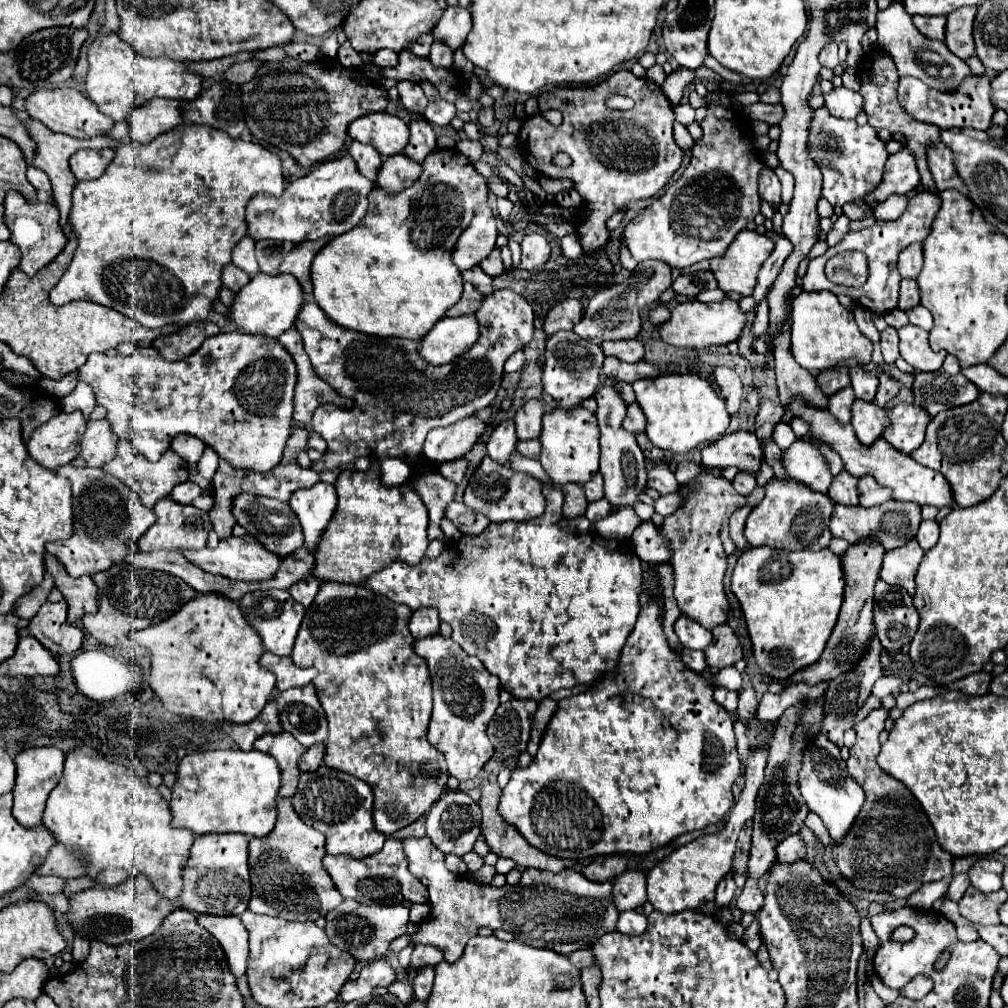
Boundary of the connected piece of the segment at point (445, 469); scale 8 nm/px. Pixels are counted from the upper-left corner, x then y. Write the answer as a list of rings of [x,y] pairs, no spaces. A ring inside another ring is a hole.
[[[462,457],[462,459],[454,459],[454,461],[450,461],[450,463],[442,463],[440,467],[438,467],[438,471],[446,477],[446,479],[450,479],[450,481],[454,481],[454,483],[460,483],[462,479],[464,479],[464,475],[466,475],[466,471],[468,471],[468,461]]]

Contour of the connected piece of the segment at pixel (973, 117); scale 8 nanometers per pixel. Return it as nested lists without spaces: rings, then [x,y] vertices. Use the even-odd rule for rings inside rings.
[[[968,75],[966,83],[958,87],[958,91],[934,91],[926,87],[922,81],[912,81],[910,77],[900,77],[898,85],[898,99],[900,105],[920,121],[928,121],[938,125],[940,129],[960,129],[960,127],[974,127],[986,131],[992,125],[992,115],[996,111],[994,103],[990,101],[990,81],[988,75]]]

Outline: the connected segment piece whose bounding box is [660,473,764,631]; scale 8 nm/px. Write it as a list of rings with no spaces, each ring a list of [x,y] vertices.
[[[700,473],[686,487],[690,489],[690,493],[682,497],[682,507],[678,507],[672,515],[664,517],[660,531],[662,535],[666,535],[670,543],[668,547],[672,551],[670,565],[674,569],[674,597],[678,609],[682,611],[682,615],[702,623],[702,627],[710,631],[716,625],[726,623],[728,619],[728,599],[722,585],[722,577],[726,573],[726,553],[718,537],[720,523],[744,503],[758,505],[758,501],[764,497],[764,487],[756,487],[752,495],[742,497],[730,481],[714,477],[710,473]]]

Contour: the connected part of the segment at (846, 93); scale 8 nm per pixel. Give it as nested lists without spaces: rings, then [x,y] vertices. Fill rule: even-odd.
[[[834,87],[824,95],[824,107],[840,119],[854,119],[862,111],[862,95],[846,87]]]

